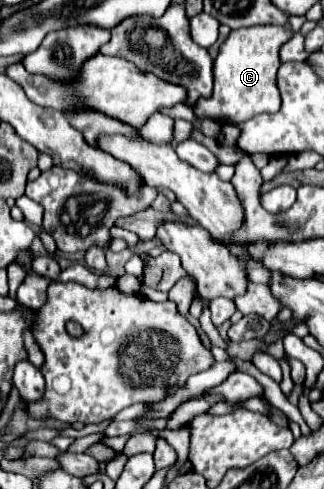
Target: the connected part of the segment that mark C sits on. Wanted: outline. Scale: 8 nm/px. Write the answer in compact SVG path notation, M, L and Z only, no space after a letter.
M261 25L249 29L231 31L223 41L221 51L213 63L213 93L207 99L197 99L193 113L199 119L209 119L215 123L245 123L259 113L275 113L281 107L281 97L277 91L277 69L279 47L291 37L285 27Z

